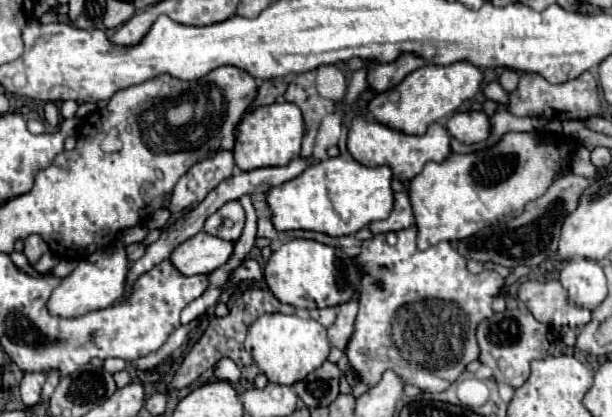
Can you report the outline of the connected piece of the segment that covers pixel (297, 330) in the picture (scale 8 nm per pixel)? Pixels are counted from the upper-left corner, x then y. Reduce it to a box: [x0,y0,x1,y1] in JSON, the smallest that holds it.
[246,314,330,386]

